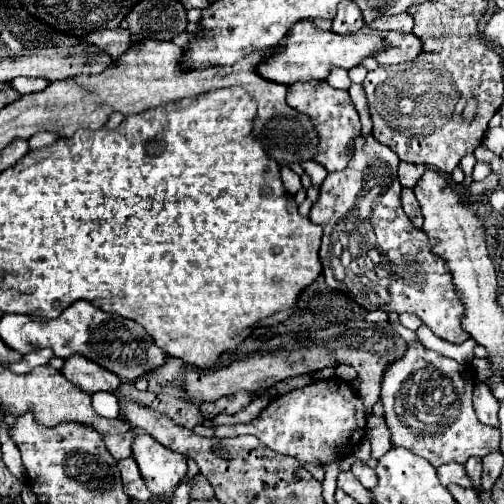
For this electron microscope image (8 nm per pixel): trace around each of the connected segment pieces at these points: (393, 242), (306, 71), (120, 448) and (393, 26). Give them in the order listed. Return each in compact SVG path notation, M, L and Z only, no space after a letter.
M374 135L356 137L352 145L352 157L346 169L330 173L320 185L320 197L312 205L310 221L322 225L324 237L320 247L322 275L326 285L338 289L352 297L366 311L388 311L388 313L414 313L418 315L440 339L450 343L464 343L468 333L460 325L462 303L456 297L452 277L444 269L444 261L430 251L430 239L424 231L416 229L412 221L404 215L400 195L402 187L398 183L398 155L394 155L386 145L378 143Z
M296 21L290 27L290 33L282 41L282 49L274 53L274 57L266 57L256 65L258 75L266 77L274 83L292 85L296 81L310 81L310 79L326 79L330 67L352 69L360 65L364 57L370 57L384 49L384 39L374 31L358 31L354 35L338 35L334 31L322 31L314 27L312 21Z
M126 431L120 435L104 435L106 449L116 461L132 457L132 441L134 441L134 431Z
M400 13L400 15L394 15L394 17L380 17L380 19L374 19L368 27L370 29L376 29L376 31L400 31L400 33L410 33L414 21L408 13Z

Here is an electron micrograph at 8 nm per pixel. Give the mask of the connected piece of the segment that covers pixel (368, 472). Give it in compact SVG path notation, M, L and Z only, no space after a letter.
M356 461L356 463L352 465L352 473L354 473L354 477L356 477L366 489L374 489L374 485L378 483L374 469L370 469L368 465L364 465L362 461Z

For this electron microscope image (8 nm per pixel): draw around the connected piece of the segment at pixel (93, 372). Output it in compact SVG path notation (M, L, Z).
M76 353L74 357L68 357L60 373L90 395L98 391L116 391L120 387L120 379L114 377L114 373L110 373L108 369L102 369L94 361L88 361L80 353Z

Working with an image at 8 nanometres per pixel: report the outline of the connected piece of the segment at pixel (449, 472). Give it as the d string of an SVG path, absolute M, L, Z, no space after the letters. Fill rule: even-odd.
M446 463L442 467L438 467L438 479L444 487L448 487L450 483L456 483L464 489L472 489L474 483L472 479L466 475L466 469L464 465L458 465L458 463Z

